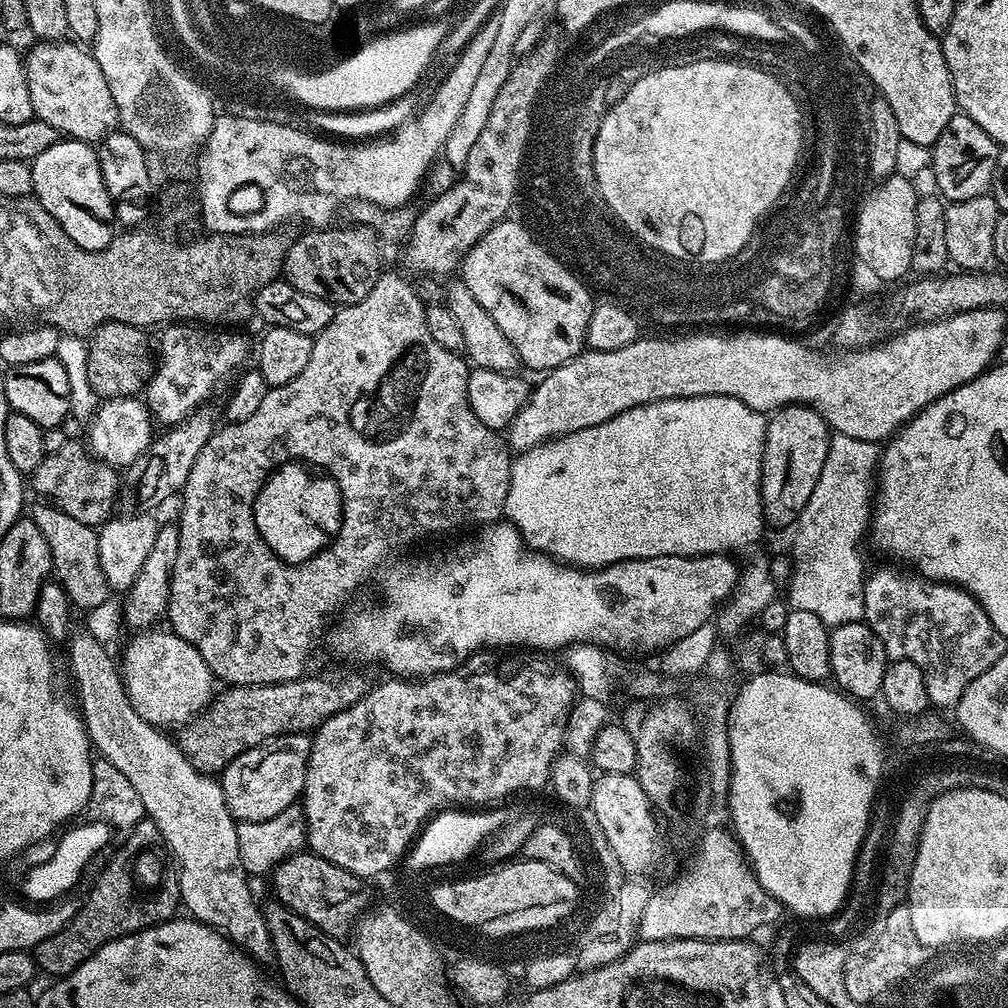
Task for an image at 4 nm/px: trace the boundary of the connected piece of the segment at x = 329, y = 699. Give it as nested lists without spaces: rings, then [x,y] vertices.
[[[360,672],[340,676],[337,680],[308,674],[299,680],[281,684],[228,686],[195,720],[179,729],[178,743],[198,771],[220,774],[238,754],[257,748],[275,736],[289,736],[292,732],[315,733],[326,718],[334,718],[334,714],[354,706],[369,687],[370,681]]]

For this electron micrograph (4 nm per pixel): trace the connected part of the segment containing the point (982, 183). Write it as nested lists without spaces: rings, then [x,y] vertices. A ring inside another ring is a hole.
[[[957,111],[955,116],[946,122],[946,130],[931,145],[932,163],[931,175],[936,175],[936,184],[939,195],[945,201],[966,200],[985,195],[991,189],[992,179],[996,173],[996,163],[1000,157],[1002,148],[997,144],[974,118],[970,118],[965,112]]]

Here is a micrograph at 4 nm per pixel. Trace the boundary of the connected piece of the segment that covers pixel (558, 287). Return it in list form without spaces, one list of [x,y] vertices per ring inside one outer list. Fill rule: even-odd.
[[[512,219],[495,224],[468,251],[462,261],[462,279],[482,310],[498,322],[498,330],[506,334],[520,355],[521,365],[551,370],[585,351],[593,293],[573,269],[557,260],[527,227]]]

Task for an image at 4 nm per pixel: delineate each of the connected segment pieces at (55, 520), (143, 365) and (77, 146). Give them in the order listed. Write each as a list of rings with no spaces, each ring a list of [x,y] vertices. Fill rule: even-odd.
[[[40,502],[40,505],[30,512],[30,519],[46,537],[52,555],[55,579],[59,580],[60,585],[66,590],[73,609],[82,608],[88,613],[108,602],[110,589],[106,582],[106,574],[102,574],[102,566],[98,562],[97,529],[93,525],[78,522],[78,518],[70,518],[70,514],[47,502]]]
[[[110,322],[91,333],[88,345],[88,361],[86,374],[90,378],[90,386],[97,397],[136,396],[147,384],[154,367],[150,348],[144,345],[145,333],[132,324]]]
[[[60,138],[48,150],[31,161],[34,186],[32,191],[41,206],[53,216],[84,251],[97,252],[110,246],[114,202],[102,182],[102,170],[96,148],[89,141]]]

